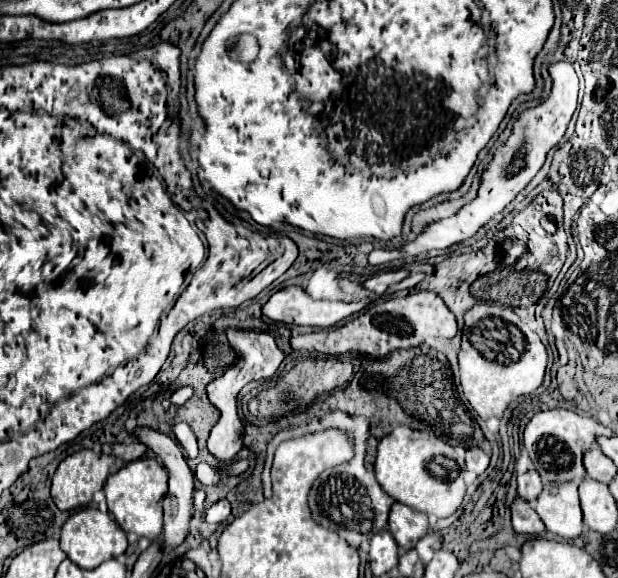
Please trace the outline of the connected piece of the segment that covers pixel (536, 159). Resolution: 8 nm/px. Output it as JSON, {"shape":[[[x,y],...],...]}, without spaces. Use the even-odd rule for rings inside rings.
{"shape":[[[557,62],[549,68],[549,72],[553,78],[551,96],[545,102],[541,102],[539,106],[535,106],[519,116],[519,120],[515,122],[513,134],[509,136],[505,146],[495,152],[493,162],[487,166],[477,198],[473,202],[469,202],[467,206],[463,206],[455,216],[449,216],[449,218],[443,218],[439,222],[429,224],[413,242],[405,244],[399,250],[373,250],[369,254],[369,264],[377,266],[377,264],[391,262],[395,258],[417,256],[417,254],[433,250],[433,248],[449,248],[451,244],[457,244],[457,242],[471,238],[473,234],[477,234],[477,230],[483,224],[487,224],[495,214],[499,214],[533,180],[533,176],[541,170],[541,166],[547,158],[547,152],[563,138],[567,124],[569,124],[569,120],[575,112],[575,106],[577,106],[579,82],[577,82],[577,74],[575,74],[573,66],[569,62]]]}

